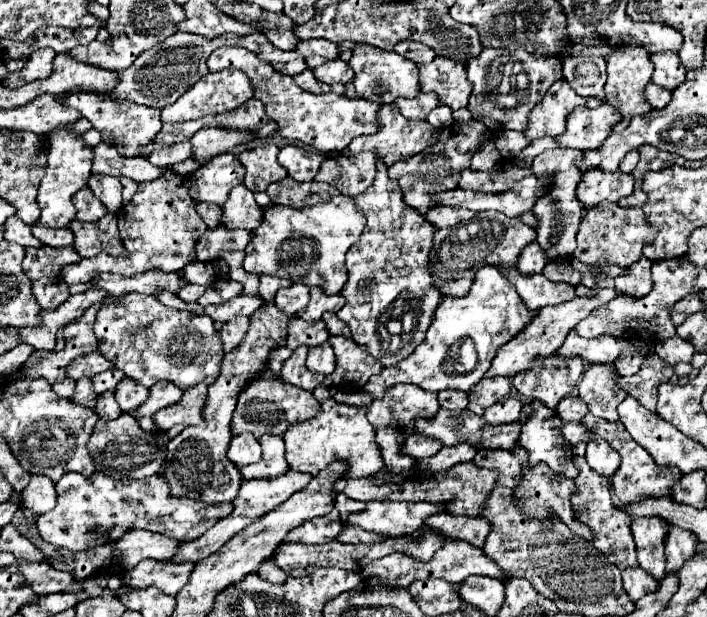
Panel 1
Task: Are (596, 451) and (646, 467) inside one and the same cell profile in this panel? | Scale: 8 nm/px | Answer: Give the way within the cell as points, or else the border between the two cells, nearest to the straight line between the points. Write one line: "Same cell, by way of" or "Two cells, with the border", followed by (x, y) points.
Two cells, with the border (587, 430), (593, 431), (602, 439), (608, 441), (620, 454), (620, 466), (611, 478)

